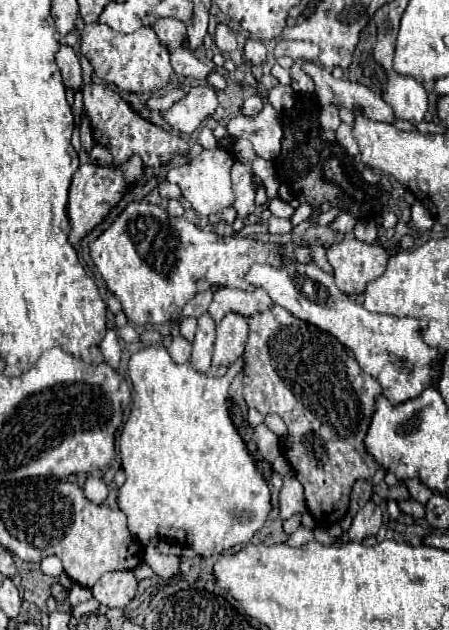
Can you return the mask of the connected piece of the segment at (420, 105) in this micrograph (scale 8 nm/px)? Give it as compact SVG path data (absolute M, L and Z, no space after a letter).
M391 74L383 100L393 108L395 116L419 124L427 112L427 92L421 82L411 76Z

